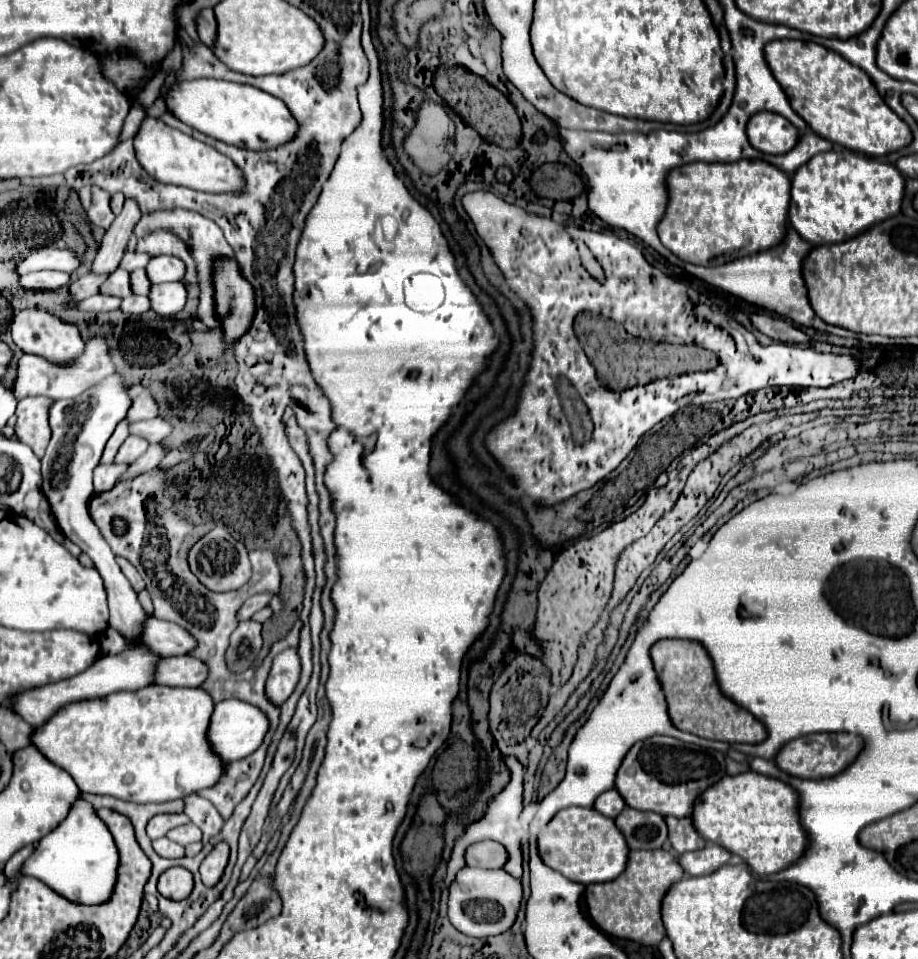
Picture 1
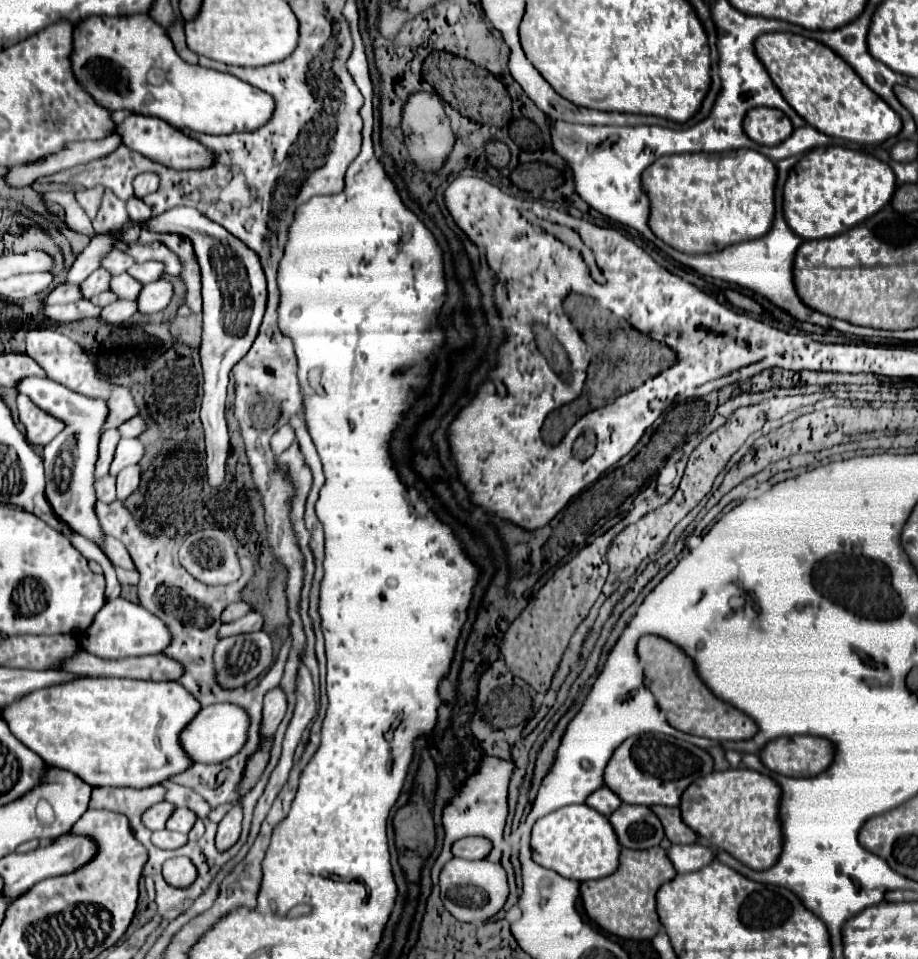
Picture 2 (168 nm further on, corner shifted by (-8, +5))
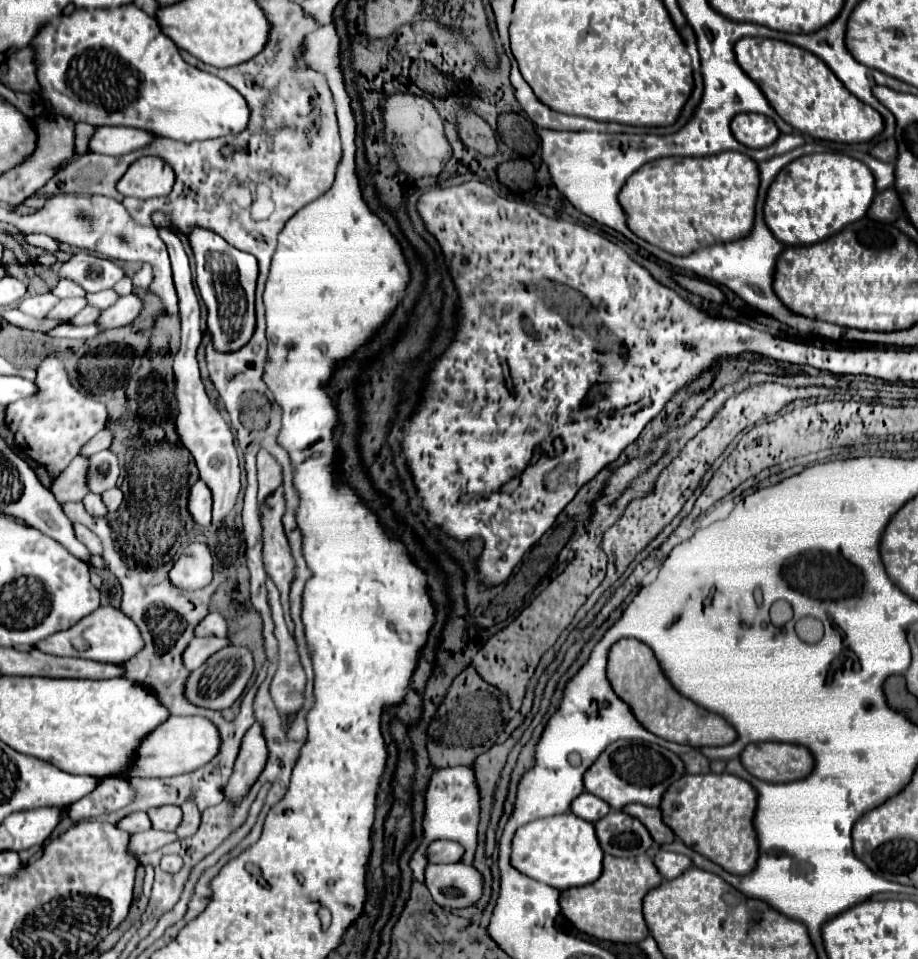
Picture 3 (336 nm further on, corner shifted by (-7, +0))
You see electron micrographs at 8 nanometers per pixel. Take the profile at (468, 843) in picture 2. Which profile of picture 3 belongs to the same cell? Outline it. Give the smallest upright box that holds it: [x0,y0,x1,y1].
[427,840,463,864]

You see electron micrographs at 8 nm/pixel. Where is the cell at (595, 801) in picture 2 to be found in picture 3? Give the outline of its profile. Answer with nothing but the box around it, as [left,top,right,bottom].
[569,792,611,824]

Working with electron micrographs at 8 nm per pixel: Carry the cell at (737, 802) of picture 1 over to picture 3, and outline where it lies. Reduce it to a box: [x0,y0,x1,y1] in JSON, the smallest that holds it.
[661,774,757,874]

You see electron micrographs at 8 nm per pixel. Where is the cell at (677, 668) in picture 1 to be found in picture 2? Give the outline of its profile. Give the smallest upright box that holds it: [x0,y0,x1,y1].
[638,635,758,741]

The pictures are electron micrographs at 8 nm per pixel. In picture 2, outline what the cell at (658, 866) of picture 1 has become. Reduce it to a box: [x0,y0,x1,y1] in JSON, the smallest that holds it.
[580,847,676,939]

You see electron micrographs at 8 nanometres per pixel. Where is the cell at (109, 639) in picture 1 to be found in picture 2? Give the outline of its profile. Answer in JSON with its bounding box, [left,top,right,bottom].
[80,597,170,659]

